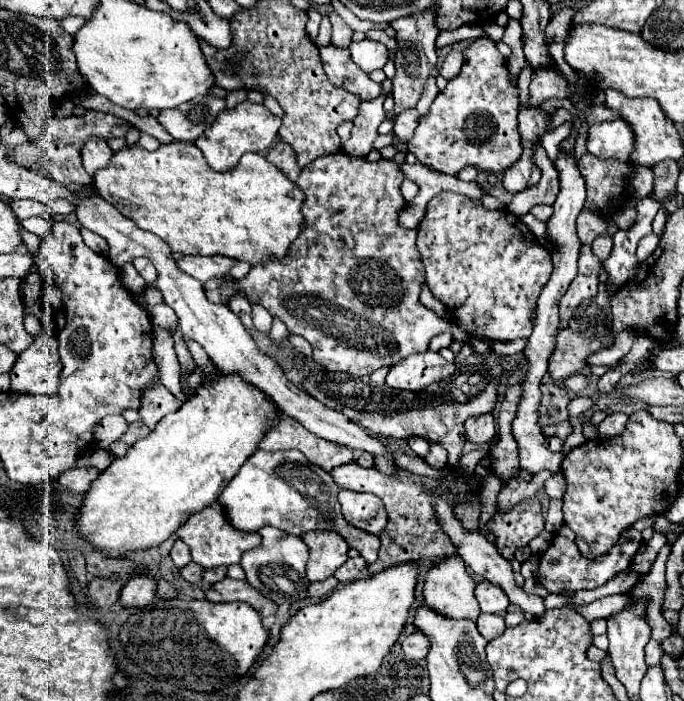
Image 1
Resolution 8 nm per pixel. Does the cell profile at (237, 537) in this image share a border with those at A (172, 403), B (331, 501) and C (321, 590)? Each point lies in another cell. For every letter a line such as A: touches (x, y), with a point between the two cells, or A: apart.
A: apart
B: touches (230, 522)
C: apart

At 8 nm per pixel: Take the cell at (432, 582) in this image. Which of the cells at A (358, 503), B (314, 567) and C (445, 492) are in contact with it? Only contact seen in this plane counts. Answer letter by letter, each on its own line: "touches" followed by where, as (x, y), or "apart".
A: apart
B: apart
C: touches (447, 555)

